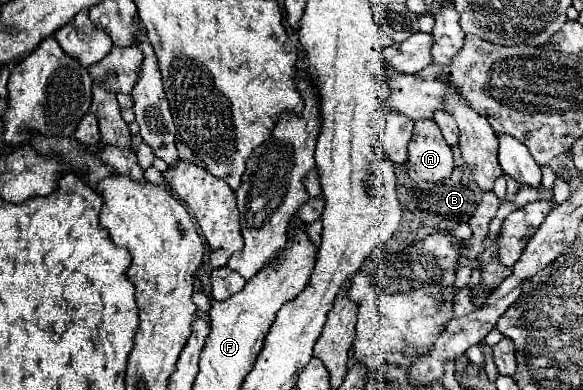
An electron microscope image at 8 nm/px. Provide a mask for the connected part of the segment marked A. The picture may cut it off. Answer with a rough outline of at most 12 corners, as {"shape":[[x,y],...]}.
{"shape":[[417,120],[407,172],[439,182],[453,172],[453,152],[433,120]]}

